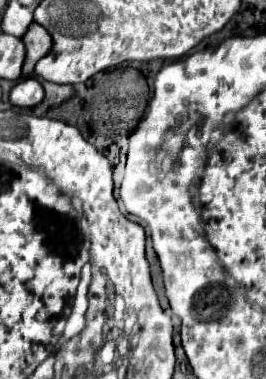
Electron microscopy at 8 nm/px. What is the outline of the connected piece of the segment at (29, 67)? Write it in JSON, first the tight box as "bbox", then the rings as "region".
{"bbox":[23,24,53,76],"region":[[[31,24],[31,28],[23,36],[23,42],[27,48],[27,58],[23,64],[23,76],[31,76],[35,72],[35,64],[51,52],[53,38],[49,36],[49,32],[43,26]]]}

